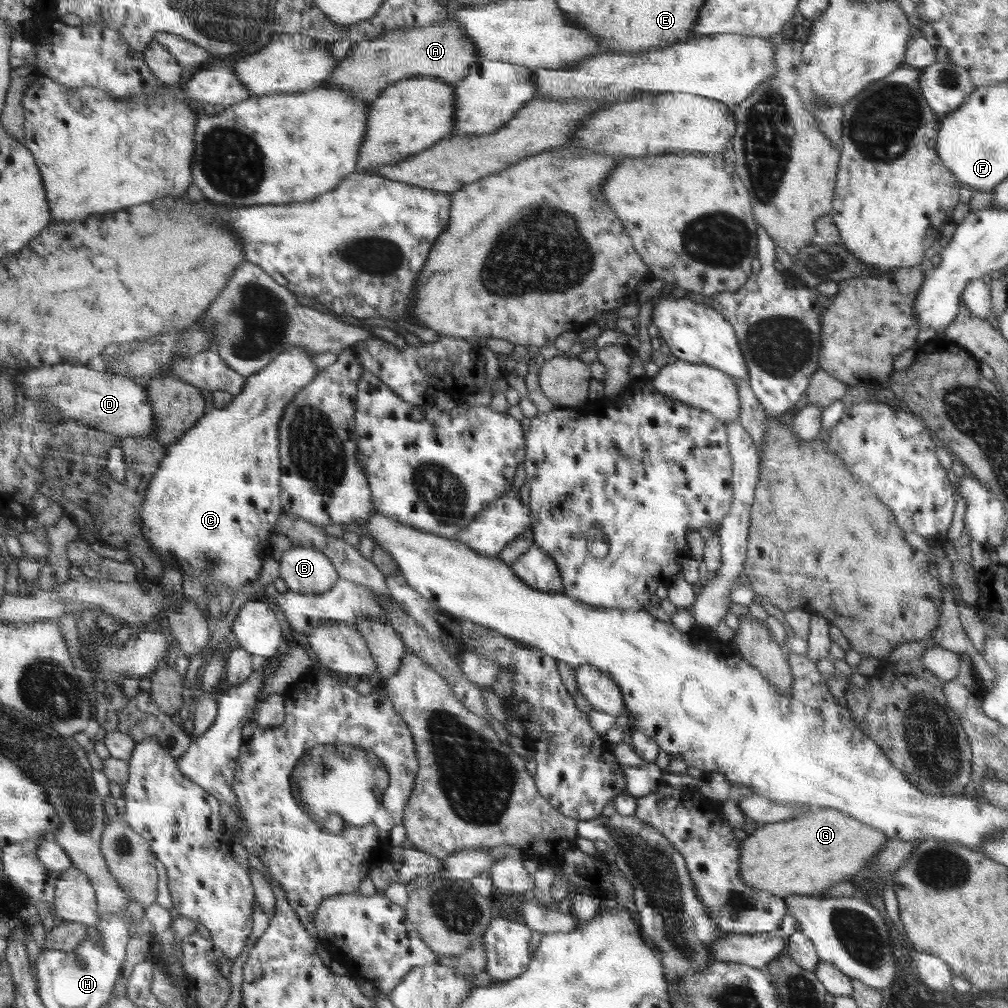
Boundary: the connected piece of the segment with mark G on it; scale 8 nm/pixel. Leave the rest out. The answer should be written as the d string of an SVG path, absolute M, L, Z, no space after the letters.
M829 808L814 809L790 820L752 828L749 837L740 841L740 876L750 891L762 890L782 899L789 896L814 896L838 882L852 879L868 864L868 860L882 850L888 839L881 830L853 819L842 811Z

